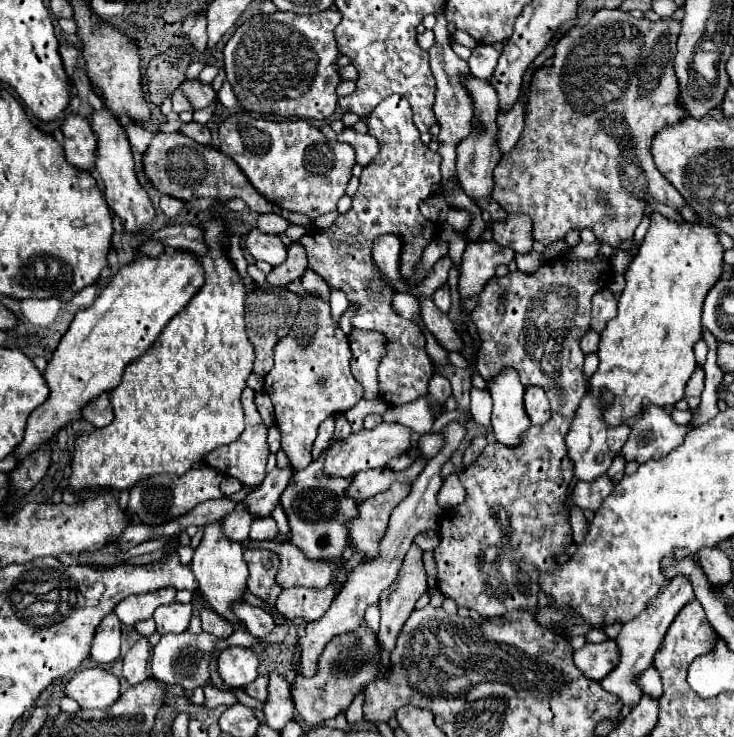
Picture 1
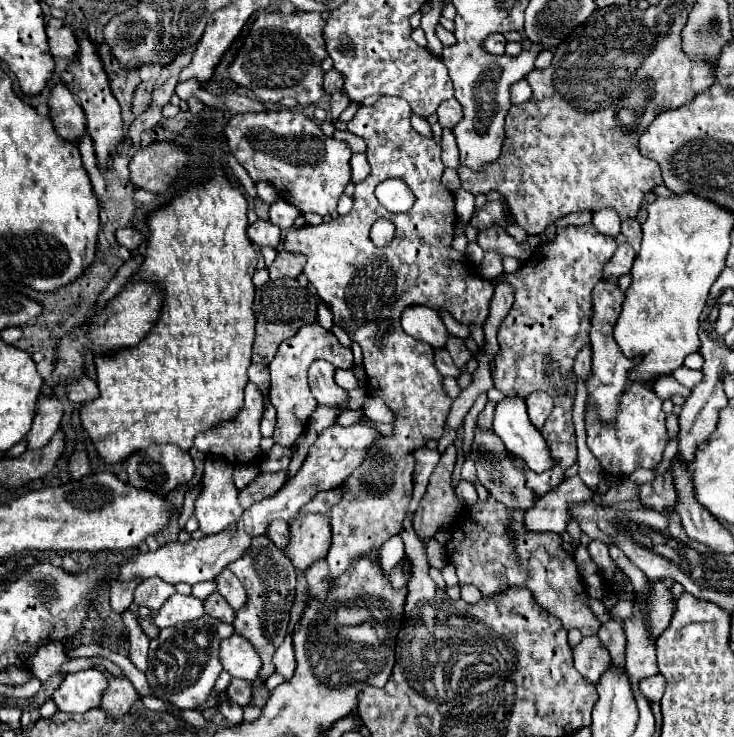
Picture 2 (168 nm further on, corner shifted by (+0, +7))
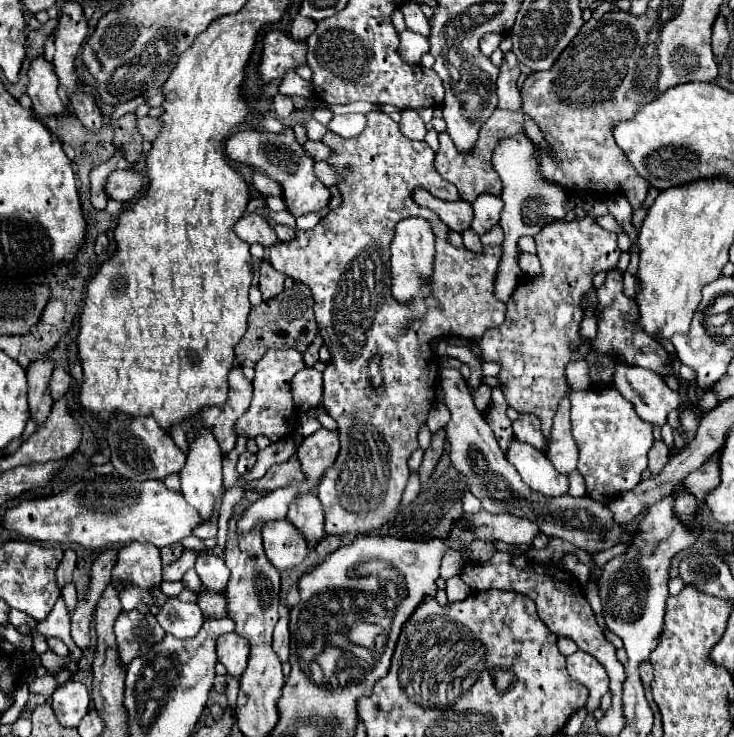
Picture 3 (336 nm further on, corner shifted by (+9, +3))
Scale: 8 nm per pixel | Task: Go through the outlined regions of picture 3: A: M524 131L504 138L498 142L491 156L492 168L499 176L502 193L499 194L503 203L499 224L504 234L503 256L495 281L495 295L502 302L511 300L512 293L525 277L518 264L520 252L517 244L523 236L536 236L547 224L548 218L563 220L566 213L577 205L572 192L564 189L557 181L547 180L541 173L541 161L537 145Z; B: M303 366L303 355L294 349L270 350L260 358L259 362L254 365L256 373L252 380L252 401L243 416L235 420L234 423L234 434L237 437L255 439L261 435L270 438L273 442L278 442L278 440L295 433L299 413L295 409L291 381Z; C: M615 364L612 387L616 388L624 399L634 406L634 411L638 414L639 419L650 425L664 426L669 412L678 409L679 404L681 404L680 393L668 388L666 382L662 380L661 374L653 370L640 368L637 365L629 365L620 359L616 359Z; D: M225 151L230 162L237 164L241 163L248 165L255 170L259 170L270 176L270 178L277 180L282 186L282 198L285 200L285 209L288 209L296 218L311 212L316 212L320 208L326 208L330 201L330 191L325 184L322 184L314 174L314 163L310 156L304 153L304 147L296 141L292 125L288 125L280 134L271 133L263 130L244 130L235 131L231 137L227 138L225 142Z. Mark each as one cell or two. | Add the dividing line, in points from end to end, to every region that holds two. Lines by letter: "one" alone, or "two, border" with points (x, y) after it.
A: one
B: one
C: one
D: one

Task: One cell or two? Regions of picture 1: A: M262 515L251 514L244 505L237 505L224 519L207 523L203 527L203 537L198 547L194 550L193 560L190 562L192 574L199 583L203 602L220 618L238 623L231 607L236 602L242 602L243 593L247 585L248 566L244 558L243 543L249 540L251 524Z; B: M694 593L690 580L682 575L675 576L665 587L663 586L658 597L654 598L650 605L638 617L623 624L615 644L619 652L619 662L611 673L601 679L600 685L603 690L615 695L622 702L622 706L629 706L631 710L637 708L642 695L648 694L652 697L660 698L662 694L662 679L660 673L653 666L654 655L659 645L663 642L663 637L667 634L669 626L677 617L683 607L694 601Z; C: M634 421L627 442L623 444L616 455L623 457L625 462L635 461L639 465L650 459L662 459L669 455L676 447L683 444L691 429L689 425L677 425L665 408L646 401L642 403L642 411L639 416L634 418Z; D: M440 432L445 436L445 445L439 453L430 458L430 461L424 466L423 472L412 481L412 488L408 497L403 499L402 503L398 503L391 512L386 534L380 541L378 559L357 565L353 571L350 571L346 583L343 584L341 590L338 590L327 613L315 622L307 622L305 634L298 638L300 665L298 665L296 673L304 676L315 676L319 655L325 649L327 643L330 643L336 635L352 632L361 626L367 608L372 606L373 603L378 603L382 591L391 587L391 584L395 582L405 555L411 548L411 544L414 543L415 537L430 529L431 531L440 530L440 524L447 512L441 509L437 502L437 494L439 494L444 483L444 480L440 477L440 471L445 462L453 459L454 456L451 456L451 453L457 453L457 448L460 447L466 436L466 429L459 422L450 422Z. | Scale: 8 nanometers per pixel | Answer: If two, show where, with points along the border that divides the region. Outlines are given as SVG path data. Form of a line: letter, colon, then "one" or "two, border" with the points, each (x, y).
A: two, border (222, 520), (224, 533), (229, 538), (242, 543)
B: two, border (652, 664), (636, 680), (644, 693)
C: one
D: one

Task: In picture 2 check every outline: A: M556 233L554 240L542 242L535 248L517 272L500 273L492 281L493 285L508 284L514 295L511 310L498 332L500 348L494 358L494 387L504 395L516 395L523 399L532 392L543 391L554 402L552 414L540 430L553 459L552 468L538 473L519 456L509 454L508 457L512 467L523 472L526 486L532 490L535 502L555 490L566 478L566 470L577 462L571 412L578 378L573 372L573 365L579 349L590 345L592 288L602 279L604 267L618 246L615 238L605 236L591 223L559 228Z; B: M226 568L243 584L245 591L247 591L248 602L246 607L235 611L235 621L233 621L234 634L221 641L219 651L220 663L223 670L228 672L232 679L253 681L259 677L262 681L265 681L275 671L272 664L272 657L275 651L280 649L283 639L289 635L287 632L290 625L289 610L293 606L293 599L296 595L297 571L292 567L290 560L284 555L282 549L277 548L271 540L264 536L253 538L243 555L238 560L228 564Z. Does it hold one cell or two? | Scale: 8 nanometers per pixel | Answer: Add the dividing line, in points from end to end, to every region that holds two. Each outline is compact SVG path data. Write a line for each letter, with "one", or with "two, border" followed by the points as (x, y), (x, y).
A: one
B: two, border (234, 633), (242, 635), (258, 653), (261, 660), (258, 676)

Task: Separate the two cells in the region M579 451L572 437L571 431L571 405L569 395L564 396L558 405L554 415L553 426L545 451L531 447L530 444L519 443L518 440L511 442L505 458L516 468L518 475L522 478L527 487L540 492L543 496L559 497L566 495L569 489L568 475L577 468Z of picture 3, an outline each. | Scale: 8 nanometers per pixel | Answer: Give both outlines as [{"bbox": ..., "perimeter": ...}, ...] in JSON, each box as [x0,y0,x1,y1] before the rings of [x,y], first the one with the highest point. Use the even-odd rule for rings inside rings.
[{"bbox":[545,395,579,475],"perimeter":[[[569,395],[564,396],[558,405],[551,432],[547,437],[545,455],[560,474],[569,475],[577,468],[579,451],[572,437]]]},{"bbox":[505,440,568,497],"perimeter":[[[514,440],[505,458],[516,468],[523,483],[535,492],[551,497],[568,493],[568,475],[556,471],[550,460],[546,459],[545,451],[538,451],[530,444]]]}]

